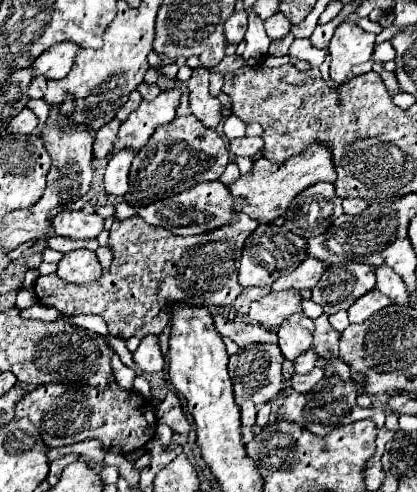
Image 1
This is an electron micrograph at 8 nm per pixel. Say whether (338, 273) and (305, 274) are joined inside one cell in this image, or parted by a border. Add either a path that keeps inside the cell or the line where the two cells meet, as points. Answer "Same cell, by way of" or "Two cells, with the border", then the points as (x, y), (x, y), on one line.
Two cells, with the border (312, 291), (313, 288), (315, 288), (315, 286), (319, 283), (319, 280), (323, 277), (323, 274), (327, 271), (327, 268), (329, 266)

